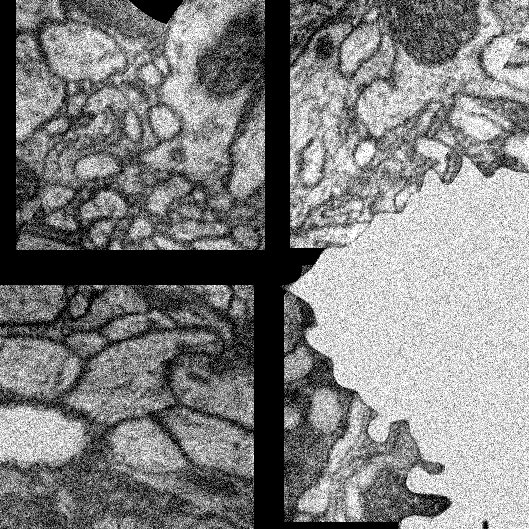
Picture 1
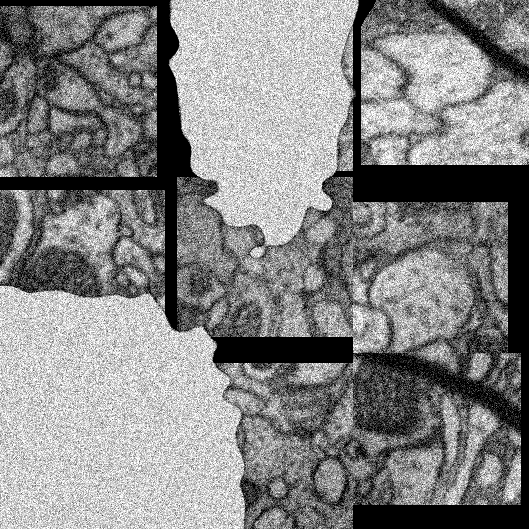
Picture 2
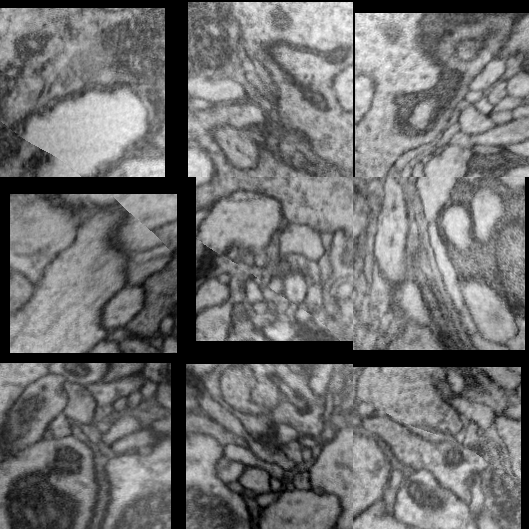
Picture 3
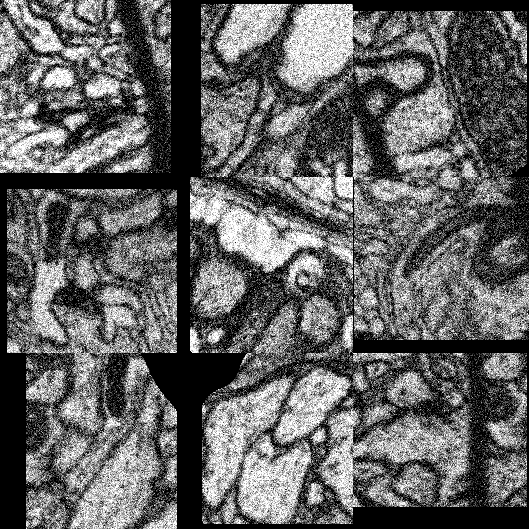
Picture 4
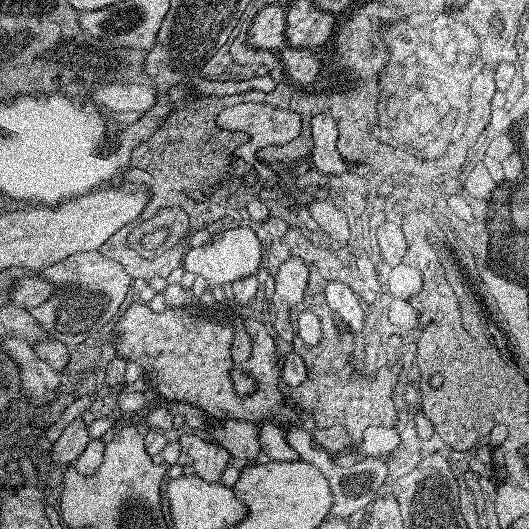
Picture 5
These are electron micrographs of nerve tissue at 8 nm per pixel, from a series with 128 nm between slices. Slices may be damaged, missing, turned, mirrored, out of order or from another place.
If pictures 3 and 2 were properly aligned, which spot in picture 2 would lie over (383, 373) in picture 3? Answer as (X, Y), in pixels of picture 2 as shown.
(190, 197)

